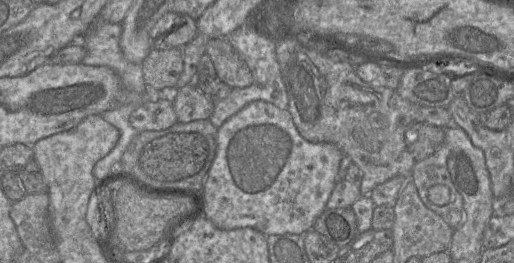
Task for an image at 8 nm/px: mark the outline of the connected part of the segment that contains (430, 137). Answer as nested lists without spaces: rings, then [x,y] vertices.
[[[413,121],[406,126],[405,144],[415,161],[432,155],[445,143],[445,128]]]

